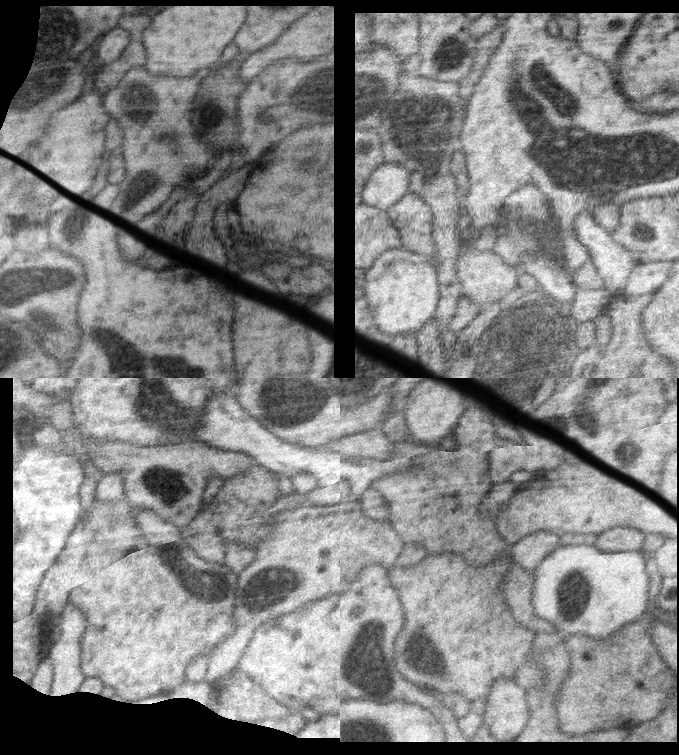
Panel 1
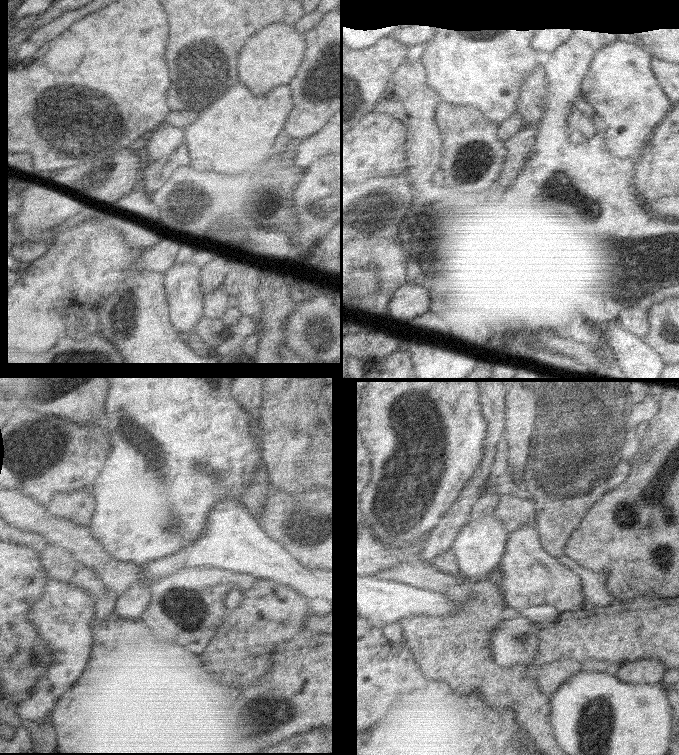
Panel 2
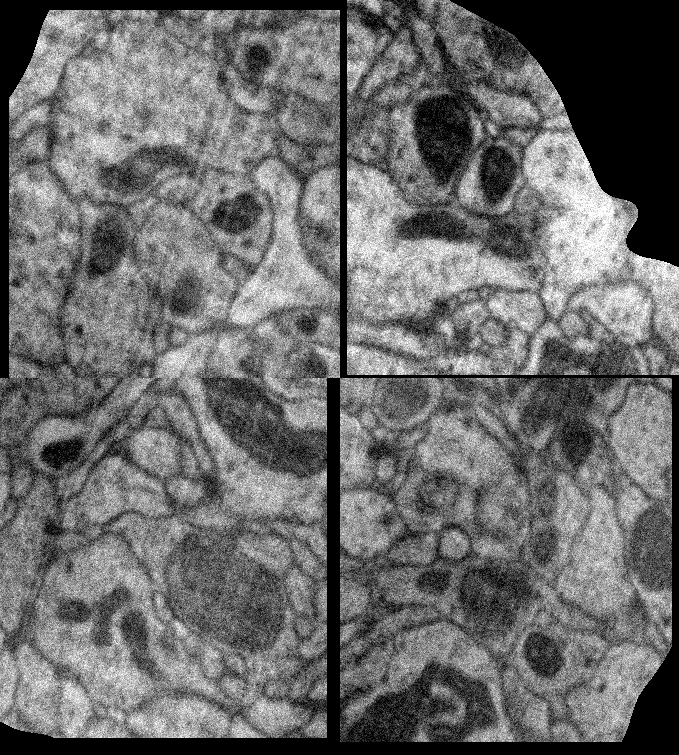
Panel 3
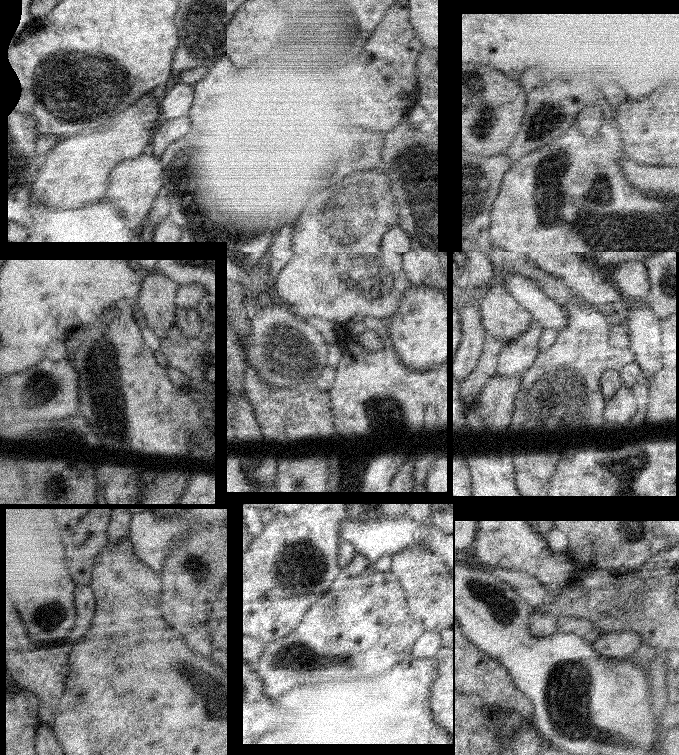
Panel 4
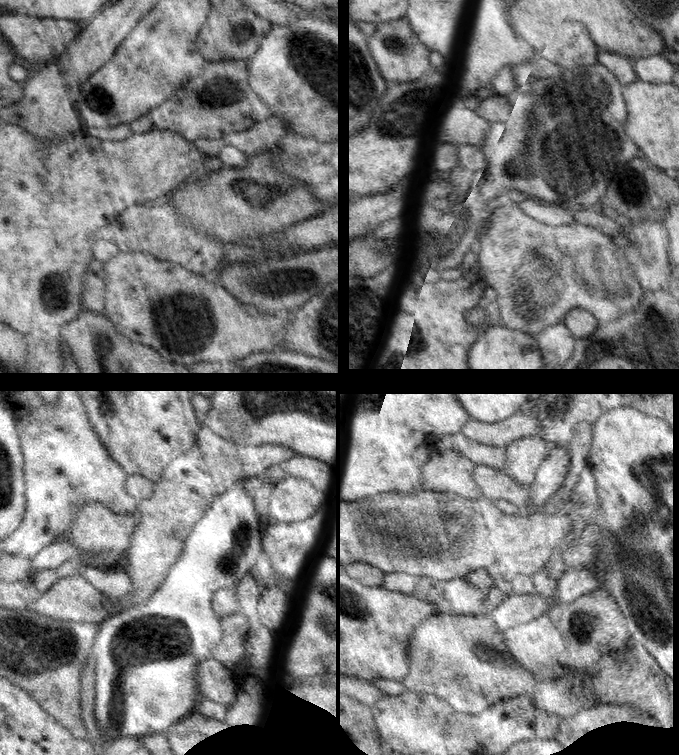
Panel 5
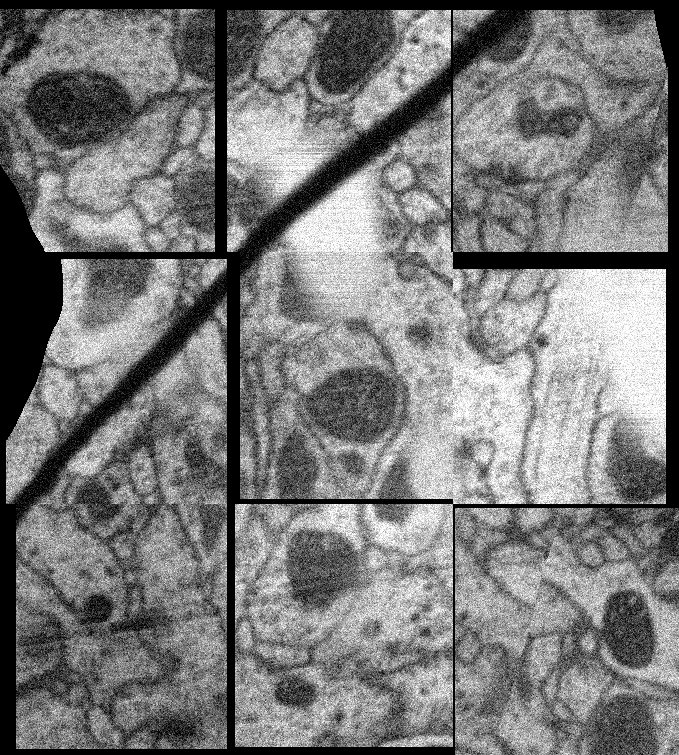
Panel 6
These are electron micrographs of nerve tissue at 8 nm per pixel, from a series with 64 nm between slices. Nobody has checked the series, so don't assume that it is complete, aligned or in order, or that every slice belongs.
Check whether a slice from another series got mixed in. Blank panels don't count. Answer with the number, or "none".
none

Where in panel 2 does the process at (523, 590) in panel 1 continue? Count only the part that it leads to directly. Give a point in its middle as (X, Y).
(459, 654)

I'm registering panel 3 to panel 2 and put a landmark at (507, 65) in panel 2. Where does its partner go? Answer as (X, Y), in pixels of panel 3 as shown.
(611, 724)

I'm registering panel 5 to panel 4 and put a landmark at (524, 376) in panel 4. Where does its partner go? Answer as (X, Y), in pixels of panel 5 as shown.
(469, 495)

